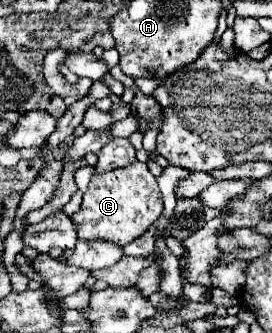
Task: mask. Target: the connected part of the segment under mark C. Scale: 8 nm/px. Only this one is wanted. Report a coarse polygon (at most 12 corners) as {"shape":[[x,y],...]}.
{"shape":[[146,163],[94,173],[78,239],[128,245],[162,215]]}

